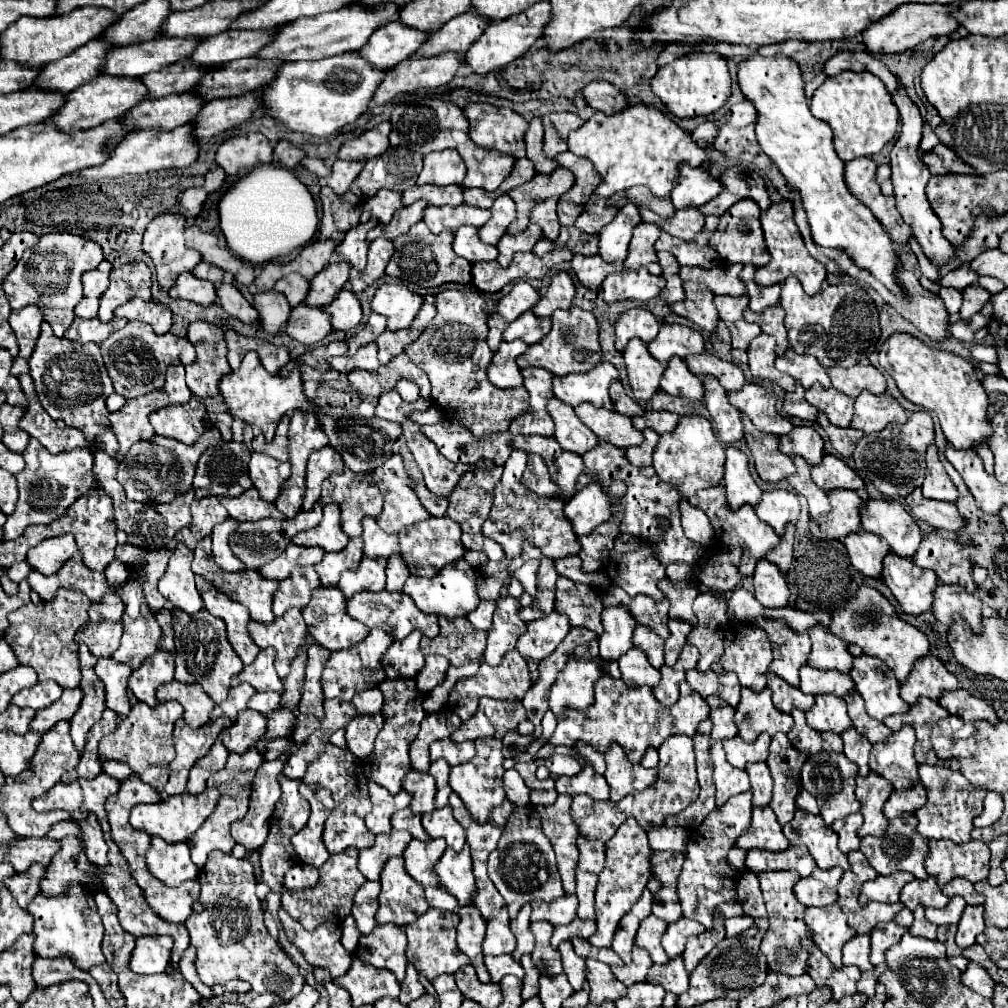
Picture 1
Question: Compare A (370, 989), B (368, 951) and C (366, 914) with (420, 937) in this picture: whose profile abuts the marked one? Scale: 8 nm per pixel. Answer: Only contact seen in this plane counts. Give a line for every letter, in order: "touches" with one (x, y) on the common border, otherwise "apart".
A: apart
B: touches (406, 945)
C: apart

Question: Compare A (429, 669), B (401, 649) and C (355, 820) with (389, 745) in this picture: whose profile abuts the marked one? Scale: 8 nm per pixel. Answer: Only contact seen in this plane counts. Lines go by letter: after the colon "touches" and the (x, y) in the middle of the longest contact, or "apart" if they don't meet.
A: touches (417, 688)
B: touches (400, 677)
C: touches (364, 771)

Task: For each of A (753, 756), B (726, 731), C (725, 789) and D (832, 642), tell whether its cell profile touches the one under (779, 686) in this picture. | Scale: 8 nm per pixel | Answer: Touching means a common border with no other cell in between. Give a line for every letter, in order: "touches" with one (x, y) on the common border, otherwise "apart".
A: apart
B: apart
C: apart
D: apart

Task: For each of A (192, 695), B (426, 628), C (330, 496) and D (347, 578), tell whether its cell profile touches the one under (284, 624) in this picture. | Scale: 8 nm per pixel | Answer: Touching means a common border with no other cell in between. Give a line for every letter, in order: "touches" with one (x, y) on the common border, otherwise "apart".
A: apart
B: apart
C: apart
D: apart

